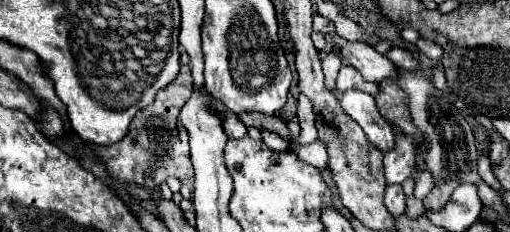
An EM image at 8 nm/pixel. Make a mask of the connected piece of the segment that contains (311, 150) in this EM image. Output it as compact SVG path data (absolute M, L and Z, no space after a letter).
M315 139L313 143L309 145L299 145L299 147L293 147L291 151L295 151L297 155L301 155L301 161L305 159L309 165L317 167L319 171L321 169L327 169L327 161L329 161L329 155L327 155L327 147L321 139Z

